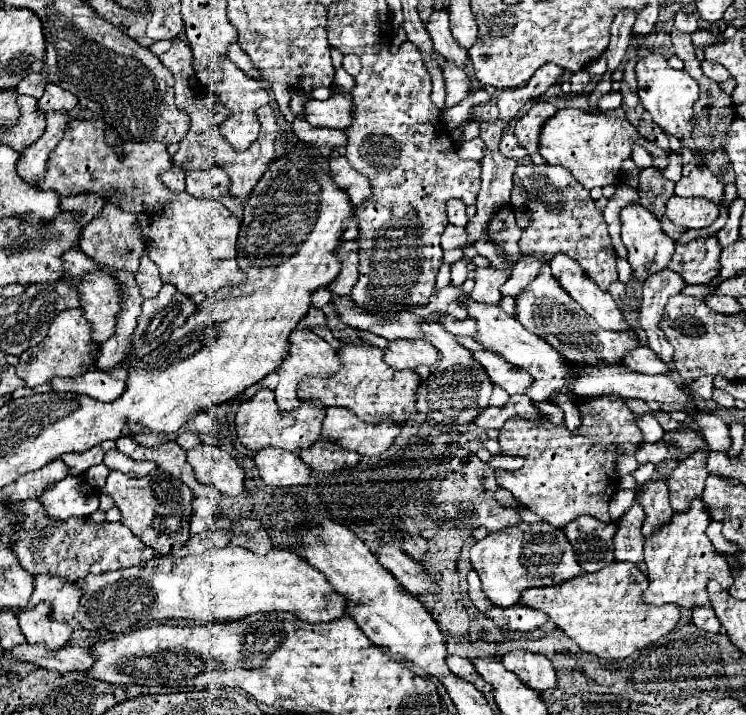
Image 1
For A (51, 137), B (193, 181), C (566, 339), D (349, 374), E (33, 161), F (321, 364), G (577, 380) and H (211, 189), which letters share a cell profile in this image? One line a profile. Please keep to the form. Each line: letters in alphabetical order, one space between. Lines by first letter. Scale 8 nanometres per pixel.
A E
B H
C
D
F
G

